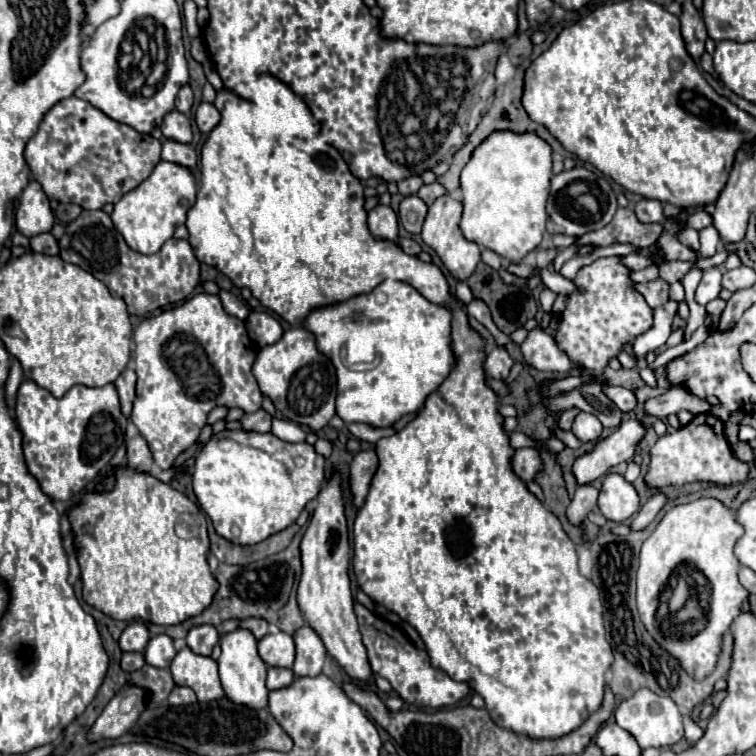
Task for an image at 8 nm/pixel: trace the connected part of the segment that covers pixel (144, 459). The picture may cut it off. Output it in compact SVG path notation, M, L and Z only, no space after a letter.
M139 434L133 438L127 438L127 464L135 472L149 472L151 470L153 456L151 456L147 442Z

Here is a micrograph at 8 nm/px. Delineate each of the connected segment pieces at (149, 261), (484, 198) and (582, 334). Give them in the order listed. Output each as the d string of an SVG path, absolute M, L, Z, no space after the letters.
M83 210L79 218L67 226L65 236L59 240L59 248L65 262L91 272L115 298L125 300L129 314L135 316L145 316L157 308L177 304L199 284L199 260L187 240L171 238L157 254L139 254L125 244L123 236L113 228L109 214L103 210Z
M493 132L481 146L477 146L461 172L463 218L459 228L463 236L497 252L509 264L523 262L543 240L549 180L551 148L545 140L533 132Z
M621 256L597 258L589 266L583 266L573 282L577 290L567 296L553 338L579 370L603 370L625 344L633 346L635 338L653 326L653 308L635 290L631 270L621 262Z

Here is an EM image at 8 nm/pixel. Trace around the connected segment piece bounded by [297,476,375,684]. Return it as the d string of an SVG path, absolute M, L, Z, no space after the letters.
M331 478L327 486L317 496L319 506L315 508L307 532L301 540L301 560L303 574L297 590L297 604L305 622L317 632L327 654L345 670L345 674L355 682L373 684L373 670L367 660L367 650L361 642L357 628L357 618L353 612L353 594L349 582L349 538L347 538L347 520L341 500L339 478Z

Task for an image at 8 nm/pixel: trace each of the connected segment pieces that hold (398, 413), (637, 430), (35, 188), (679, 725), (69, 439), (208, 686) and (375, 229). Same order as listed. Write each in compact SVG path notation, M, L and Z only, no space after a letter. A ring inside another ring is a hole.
M383 280L379 286L375 286L367 294L353 296L345 302L337 302L331 306L315 308L307 314L307 318L301 322L303 328L307 328L315 336L317 350L325 354L337 372L337 416L345 422L361 422L371 428L389 428L393 426L401 416L417 412L427 396L435 392L443 380L451 374L455 368L455 354L451 348L451 320L453 314L443 304L433 304L425 296L421 296L413 286L399 280ZM345 350L347 364L359 364L359 362L373 362L377 356L381 362L373 370L365 372L353 372L349 370L343 360L341 352Z
M627 416L619 430L615 430L605 440L599 440L591 452L577 458L573 464L573 474L579 484L587 484L609 472L609 468L617 466L633 458L639 442L643 440L647 426L635 416Z
M31 180L19 198L15 226L23 236L33 238L37 234L51 232L53 224L55 216L49 208L49 198L43 194L43 190L39 190L39 184Z
M637 690L631 698L623 700L615 710L615 722L621 728L625 728L627 732L631 732L641 748L665 748L665 746L671 746L683 738L683 716L681 716L677 704L671 698L651 694L651 690Z
M25 380L17 390L15 422L23 436L23 454L29 472L37 478L41 490L51 500L63 500L63 502L71 500L81 490L91 486L91 482L107 468L115 450L123 444L127 430L127 418L123 418L119 410L119 396L115 394L113 384L107 384L103 388L73 386L63 398L55 398L51 392L39 388L33 380Z
M189 648L177 652L171 662L171 674L177 686L193 688L199 702L211 702L225 696L217 674L217 662L207 656L199 656Z
M375 206L373 210L369 210L369 218L367 218L367 226L371 230L371 234L377 240L397 240L397 216L391 210L391 206Z

